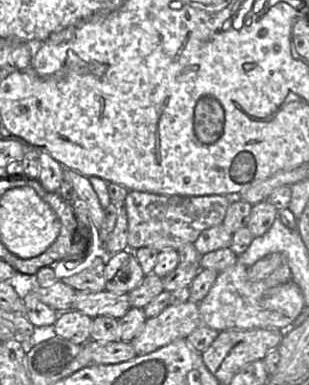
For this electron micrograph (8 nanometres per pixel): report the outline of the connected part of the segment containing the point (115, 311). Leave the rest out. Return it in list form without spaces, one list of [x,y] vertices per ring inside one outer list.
[[[76,291],[73,309],[95,318],[109,316],[115,319],[123,317],[130,309],[128,293]]]

